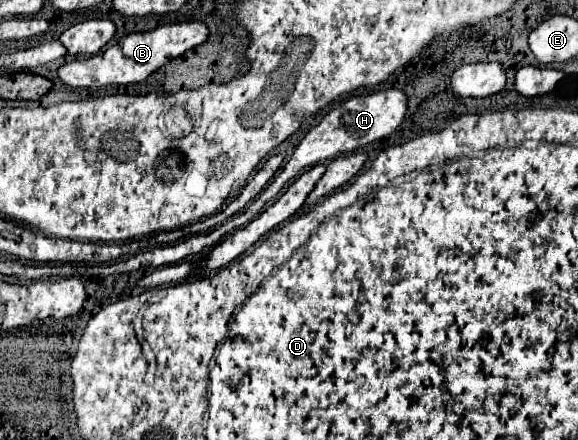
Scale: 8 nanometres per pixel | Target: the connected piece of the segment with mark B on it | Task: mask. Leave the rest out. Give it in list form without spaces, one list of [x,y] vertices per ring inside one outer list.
[[[197,21],[163,25],[163,27],[157,27],[147,33],[131,33],[131,35],[123,37],[123,43],[111,45],[89,59],[79,59],[79,61],[63,65],[59,69],[59,77],[63,83],[67,83],[71,87],[91,87],[91,89],[107,87],[107,85],[141,83],[149,75],[153,75],[157,69],[161,69],[165,63],[169,63],[171,59],[205,43],[207,37],[209,37],[209,29]]]

